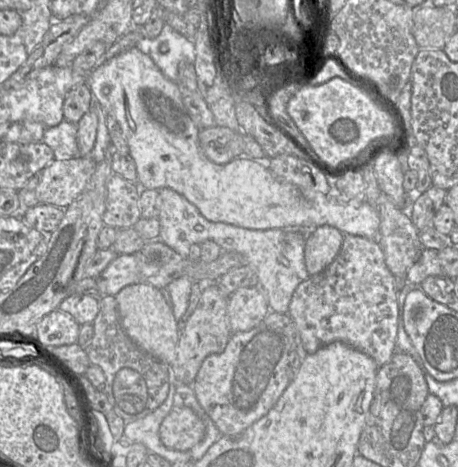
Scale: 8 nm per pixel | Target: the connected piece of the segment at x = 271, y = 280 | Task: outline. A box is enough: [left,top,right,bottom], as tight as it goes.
[158,188,310,314]

